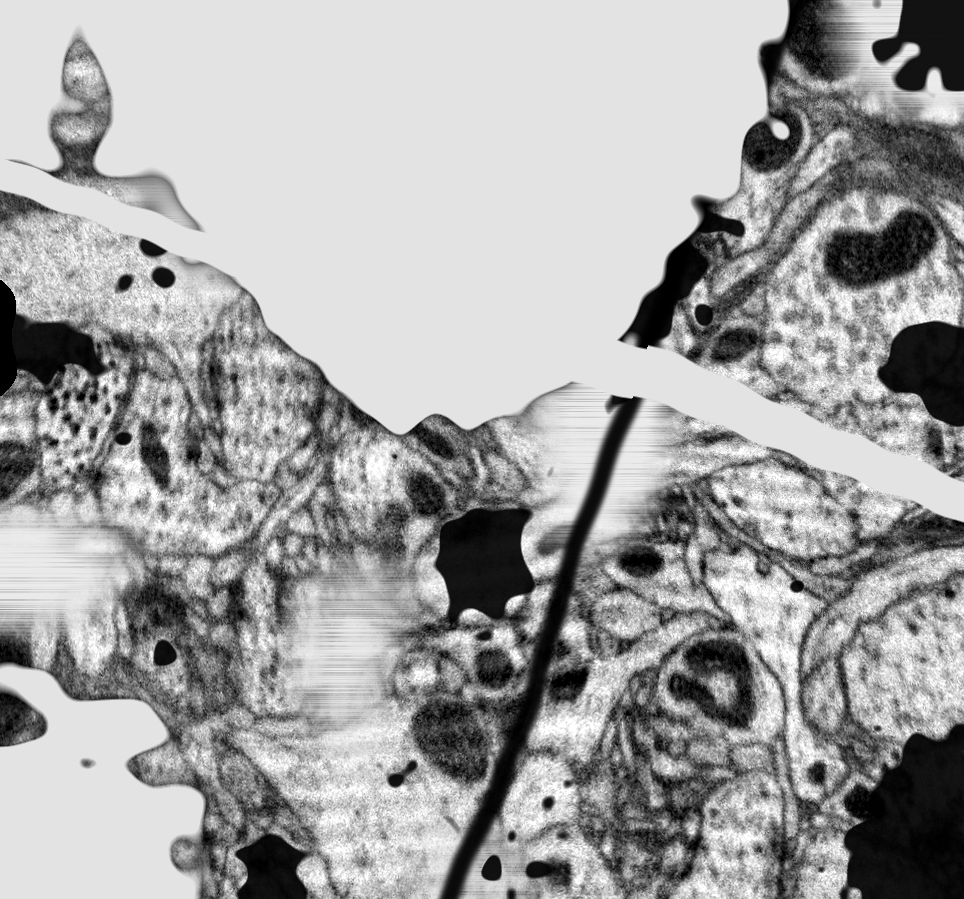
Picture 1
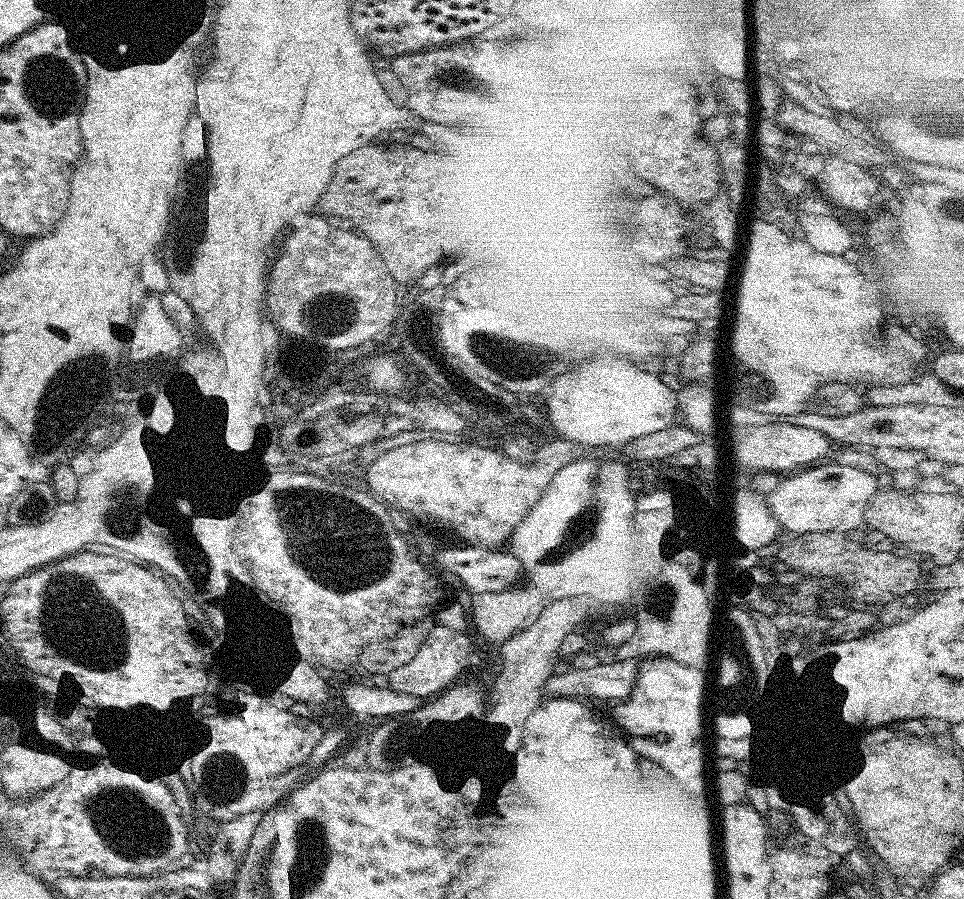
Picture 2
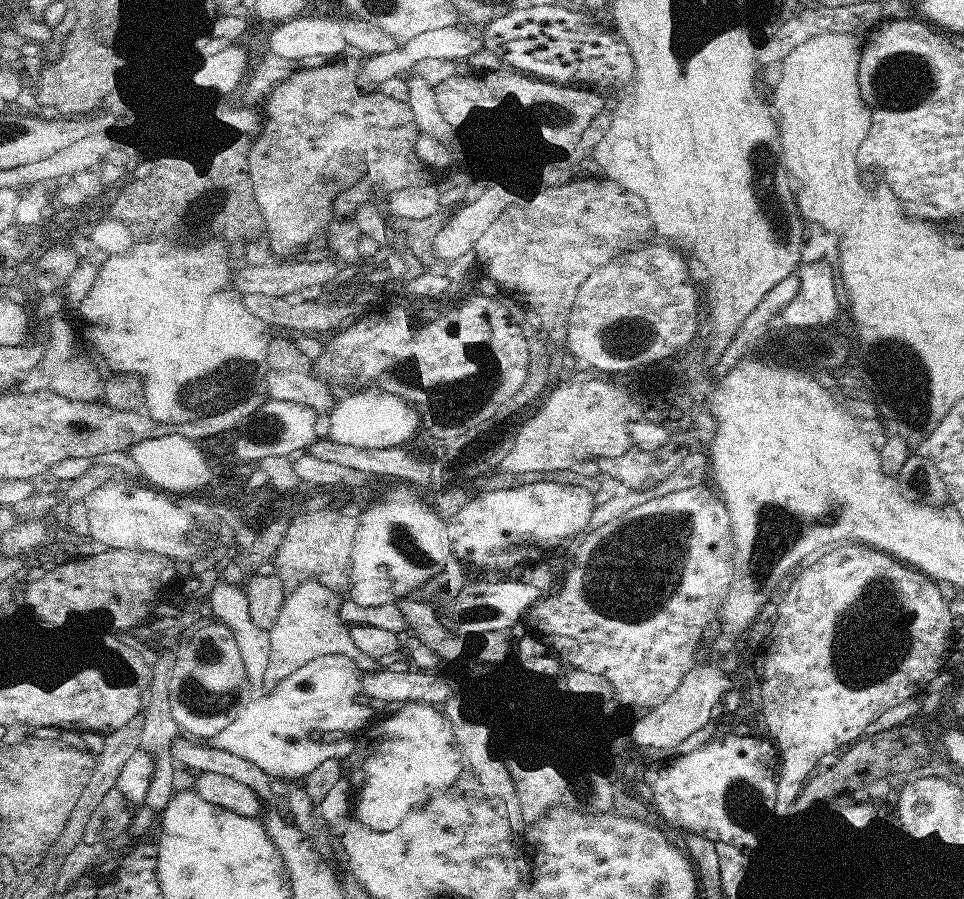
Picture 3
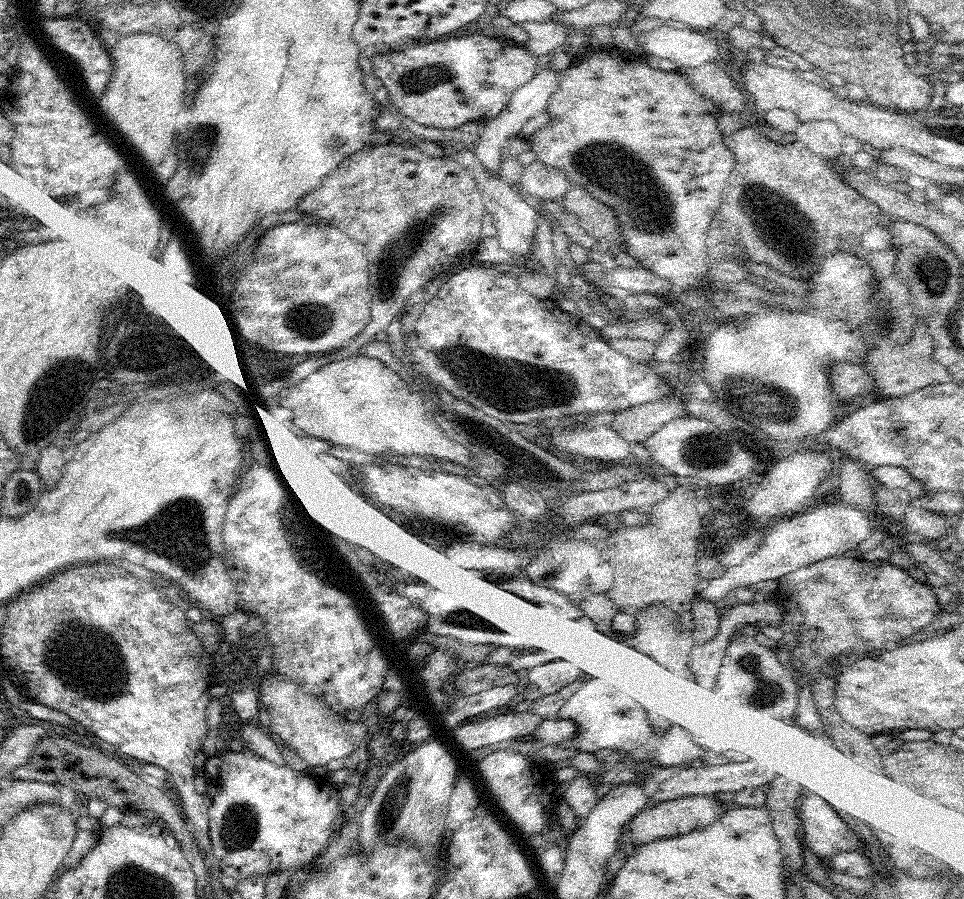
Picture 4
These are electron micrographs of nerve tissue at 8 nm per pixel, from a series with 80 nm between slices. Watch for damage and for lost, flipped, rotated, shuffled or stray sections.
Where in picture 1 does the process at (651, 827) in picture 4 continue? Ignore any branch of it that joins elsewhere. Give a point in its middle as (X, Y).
(824, 698)

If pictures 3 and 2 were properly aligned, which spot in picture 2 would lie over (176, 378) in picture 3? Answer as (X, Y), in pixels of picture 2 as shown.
(773, 375)

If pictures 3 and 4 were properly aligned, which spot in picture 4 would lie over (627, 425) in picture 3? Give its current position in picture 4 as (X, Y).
(304, 407)

